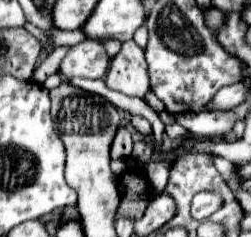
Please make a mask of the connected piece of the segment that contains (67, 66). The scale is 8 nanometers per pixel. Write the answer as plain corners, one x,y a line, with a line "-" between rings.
83,41
73,45
65,59
61,61
59,73
63,77
87,77
103,79
107,73
109,57
99,41

